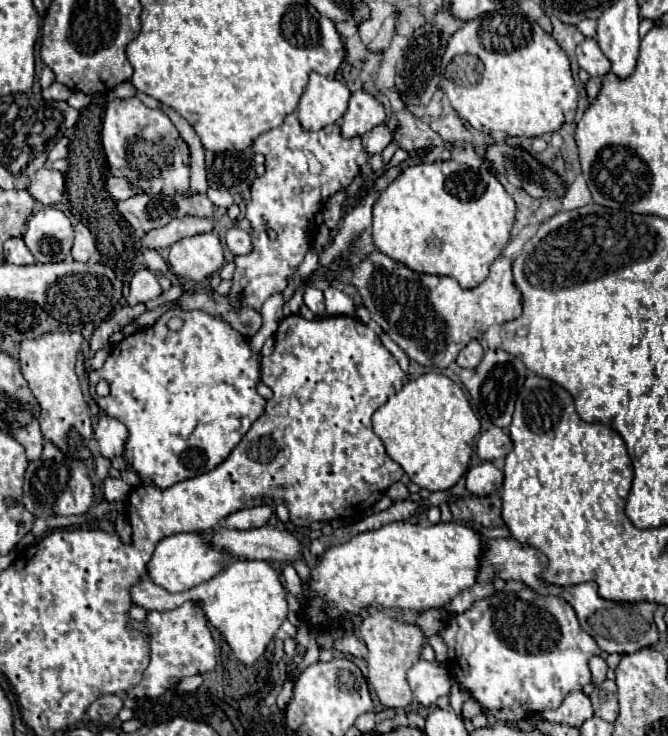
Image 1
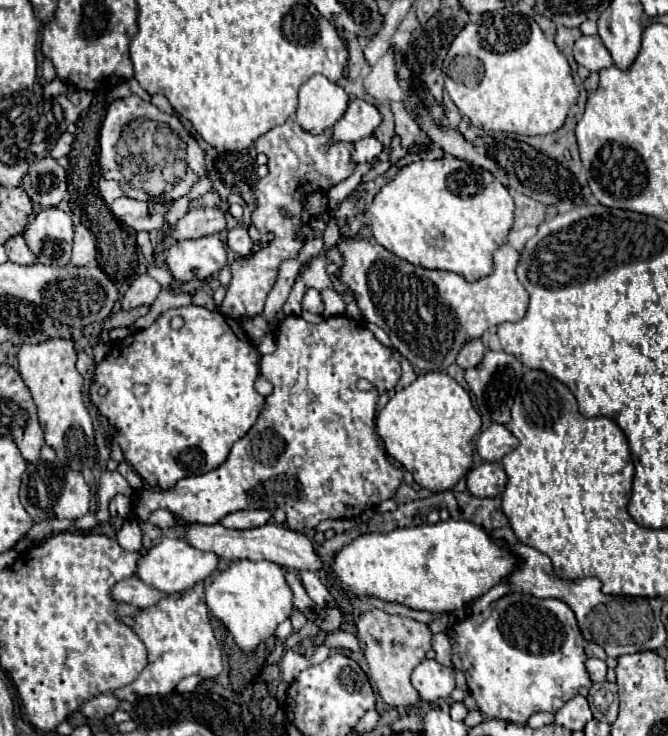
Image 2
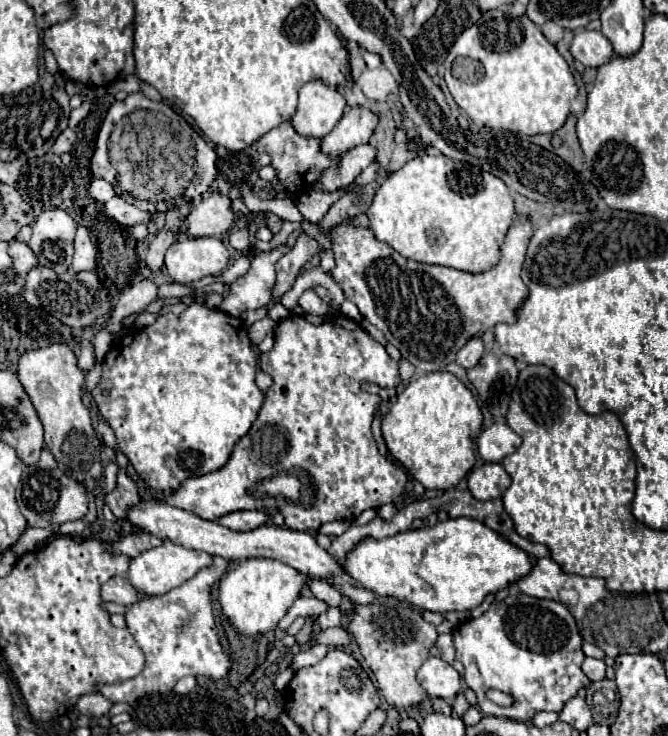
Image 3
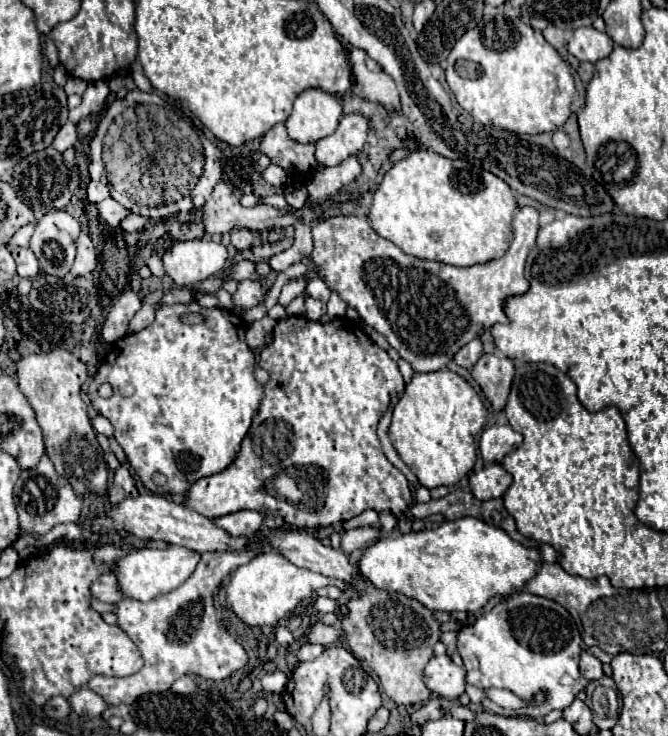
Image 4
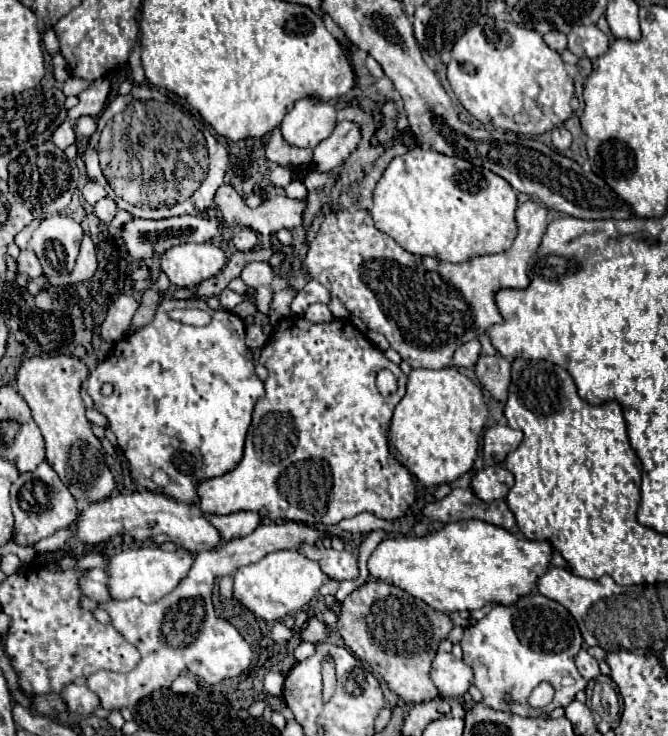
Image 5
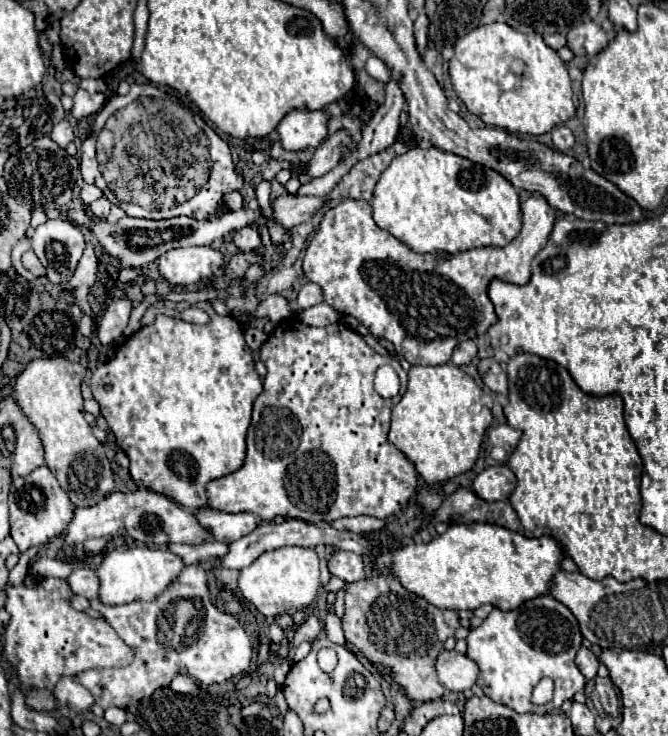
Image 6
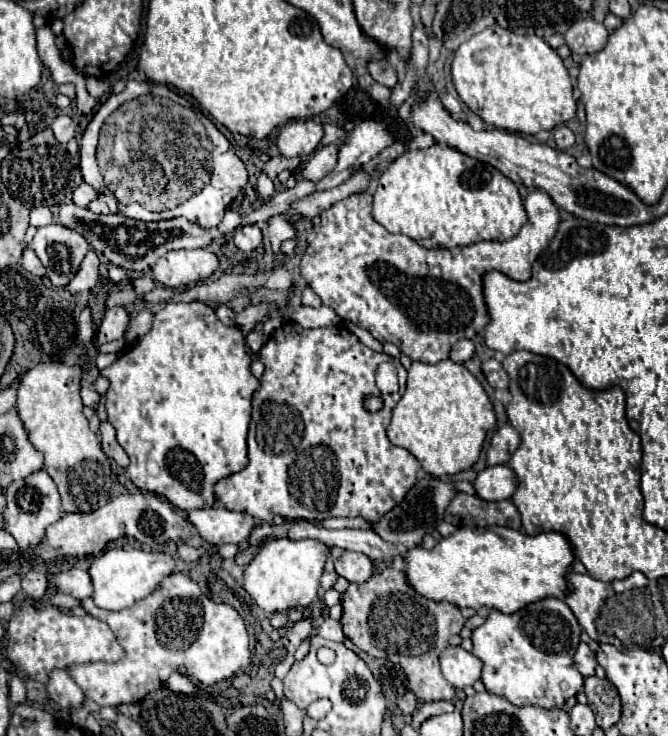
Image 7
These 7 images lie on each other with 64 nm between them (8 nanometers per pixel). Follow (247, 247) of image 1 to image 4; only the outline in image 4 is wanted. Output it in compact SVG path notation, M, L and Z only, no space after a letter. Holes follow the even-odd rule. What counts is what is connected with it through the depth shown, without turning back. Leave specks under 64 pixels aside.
M242 228L242 230L232 230L230 236L232 236L232 244L236 246L236 250L246 250L246 248L250 248L252 242L254 242L254 234L252 234L250 230L246 230L246 228Z

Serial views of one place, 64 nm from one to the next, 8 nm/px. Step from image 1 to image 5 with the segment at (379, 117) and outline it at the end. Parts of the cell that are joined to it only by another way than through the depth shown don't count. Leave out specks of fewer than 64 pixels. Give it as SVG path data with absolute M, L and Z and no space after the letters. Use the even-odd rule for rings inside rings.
M354 122L336 124L334 132L314 148L314 168L316 172L330 172L340 166L346 156L358 146L360 128Z

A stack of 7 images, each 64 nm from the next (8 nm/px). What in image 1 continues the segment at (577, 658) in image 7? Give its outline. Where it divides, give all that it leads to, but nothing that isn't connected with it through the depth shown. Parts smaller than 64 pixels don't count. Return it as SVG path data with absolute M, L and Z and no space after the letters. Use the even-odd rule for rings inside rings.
M592 656L588 666L590 666L590 672L592 672L592 684L596 684L596 686L602 684L606 680L606 670L608 670L606 662L600 656Z

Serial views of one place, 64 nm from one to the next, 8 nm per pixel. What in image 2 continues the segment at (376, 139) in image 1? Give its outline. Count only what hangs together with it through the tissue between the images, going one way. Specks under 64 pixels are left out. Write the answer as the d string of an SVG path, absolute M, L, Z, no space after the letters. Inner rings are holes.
M368 136L360 142L354 144L354 152L352 152L352 164L364 164L364 162L372 162L378 158L378 154L382 152L382 144L374 138Z

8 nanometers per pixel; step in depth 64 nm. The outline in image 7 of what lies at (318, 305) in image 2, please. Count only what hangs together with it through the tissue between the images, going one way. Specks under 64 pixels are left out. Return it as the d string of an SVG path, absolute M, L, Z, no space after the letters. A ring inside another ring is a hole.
M298 306L290 314L290 320L300 324L302 328L324 328L324 326L336 326L336 324L340 324L340 318L328 306L320 306L320 308Z

